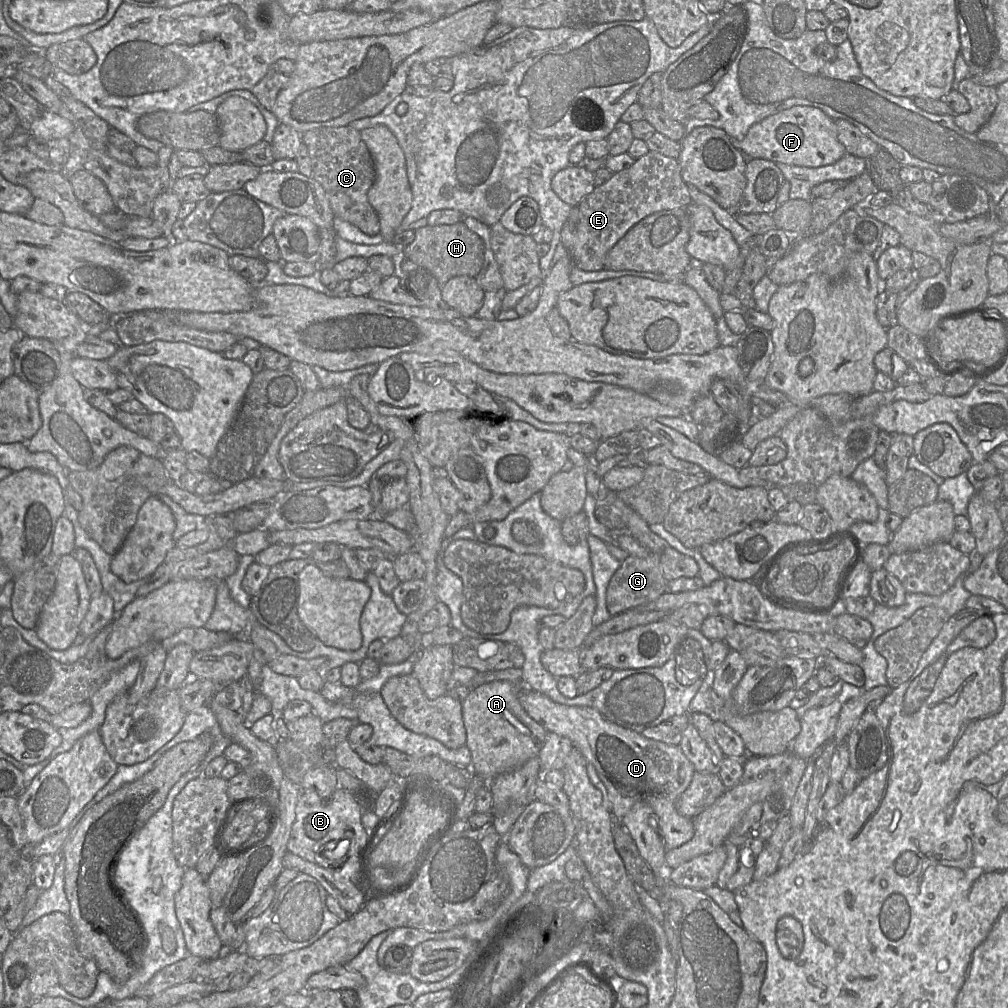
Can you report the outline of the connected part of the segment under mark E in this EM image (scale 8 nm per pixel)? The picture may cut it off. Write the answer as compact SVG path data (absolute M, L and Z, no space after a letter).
M649 151L629 168L613 173L609 180L587 194L576 208L572 207L569 219L560 232L561 243L573 267L583 271L599 271L604 269L609 250L643 218L662 210L686 209L691 202L678 160Z

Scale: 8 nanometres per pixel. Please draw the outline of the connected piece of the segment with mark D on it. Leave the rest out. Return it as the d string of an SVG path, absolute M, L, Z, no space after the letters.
M528 686L522 689L518 698L532 719L547 732L568 738L586 761L594 766L607 790L618 821L636 803L642 802L649 805L658 817L665 853L692 839L695 832L692 818L680 815L675 804L691 783L696 770L679 745L645 738L637 732L607 721L593 708L556 703Z

